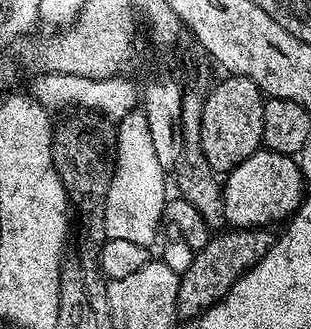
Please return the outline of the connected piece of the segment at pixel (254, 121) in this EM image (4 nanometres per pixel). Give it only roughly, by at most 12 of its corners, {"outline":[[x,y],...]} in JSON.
{"outline":[[247,77],[214,82],[203,105],[207,165],[262,150],[266,96]]}

